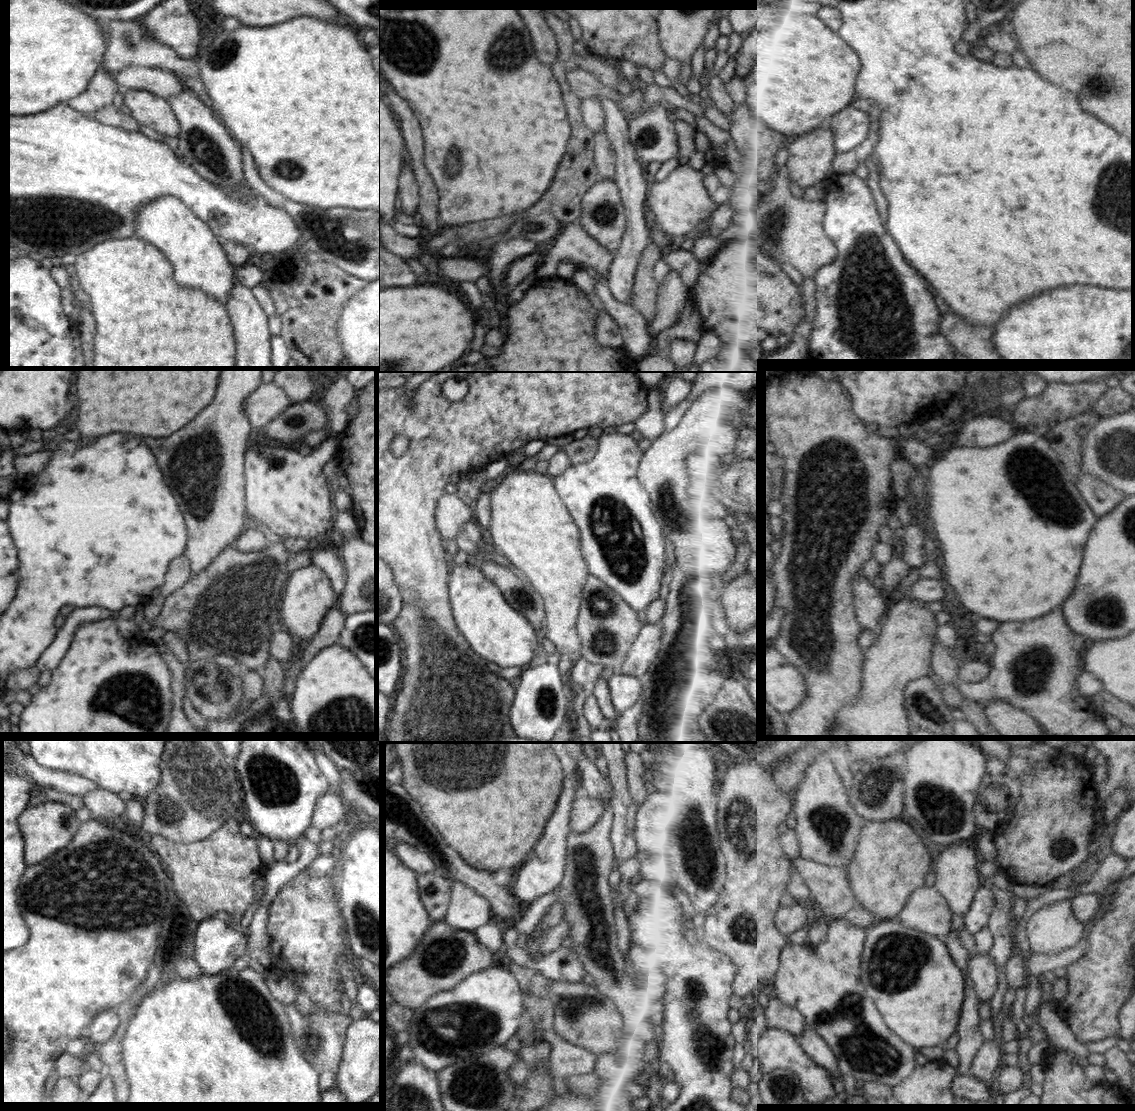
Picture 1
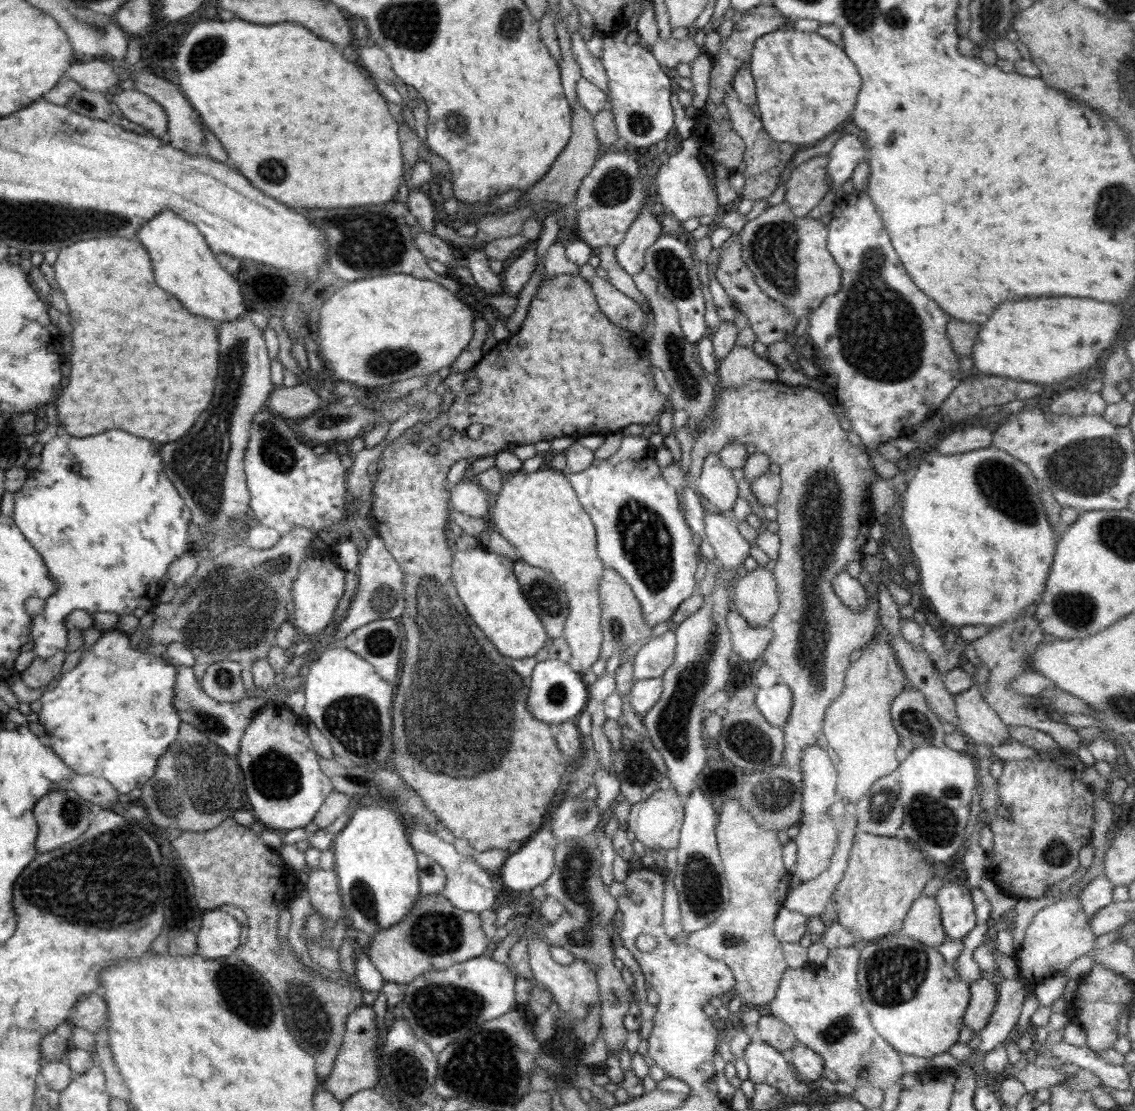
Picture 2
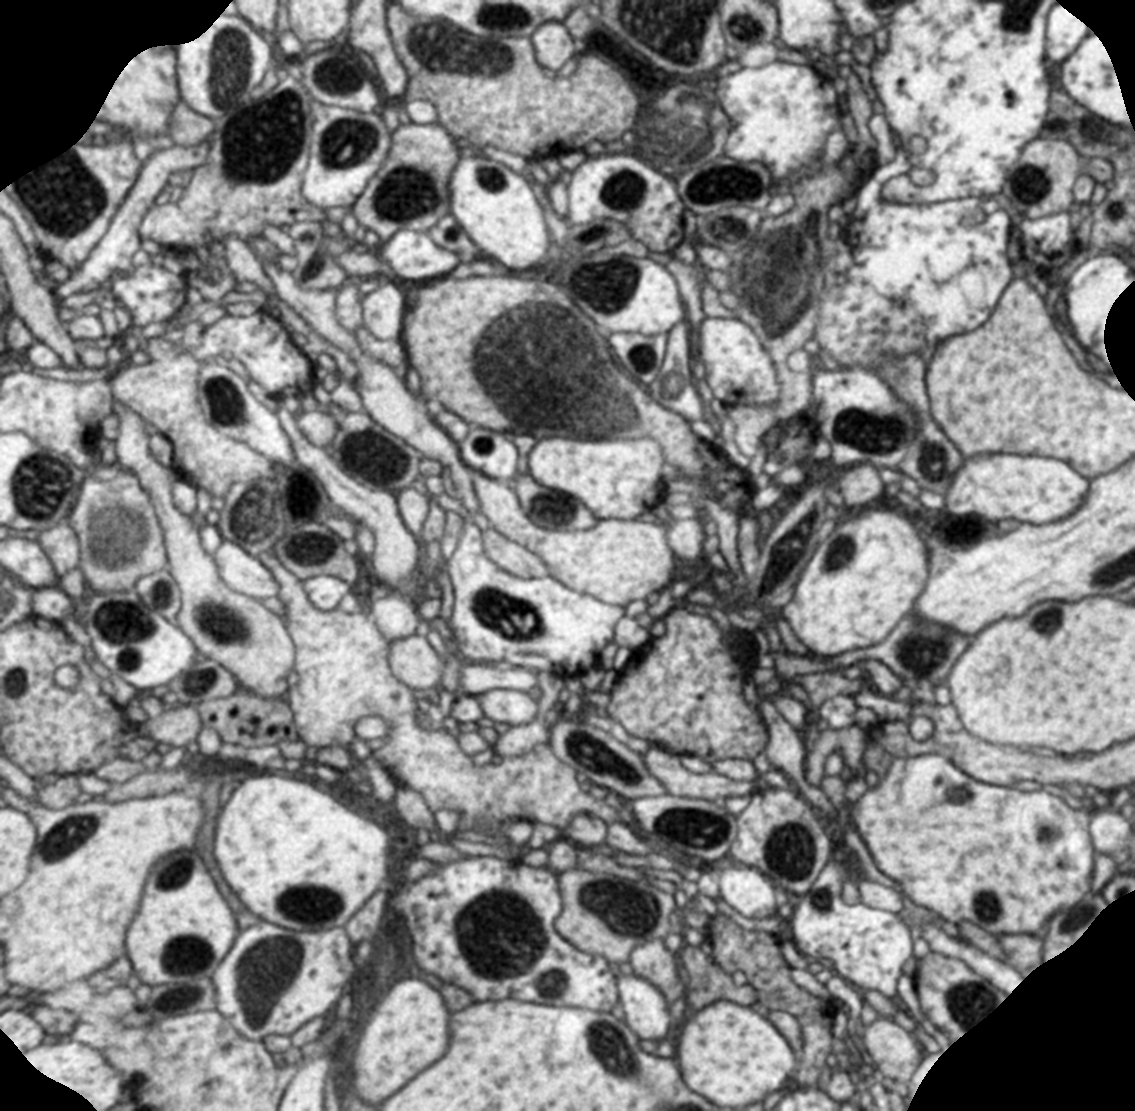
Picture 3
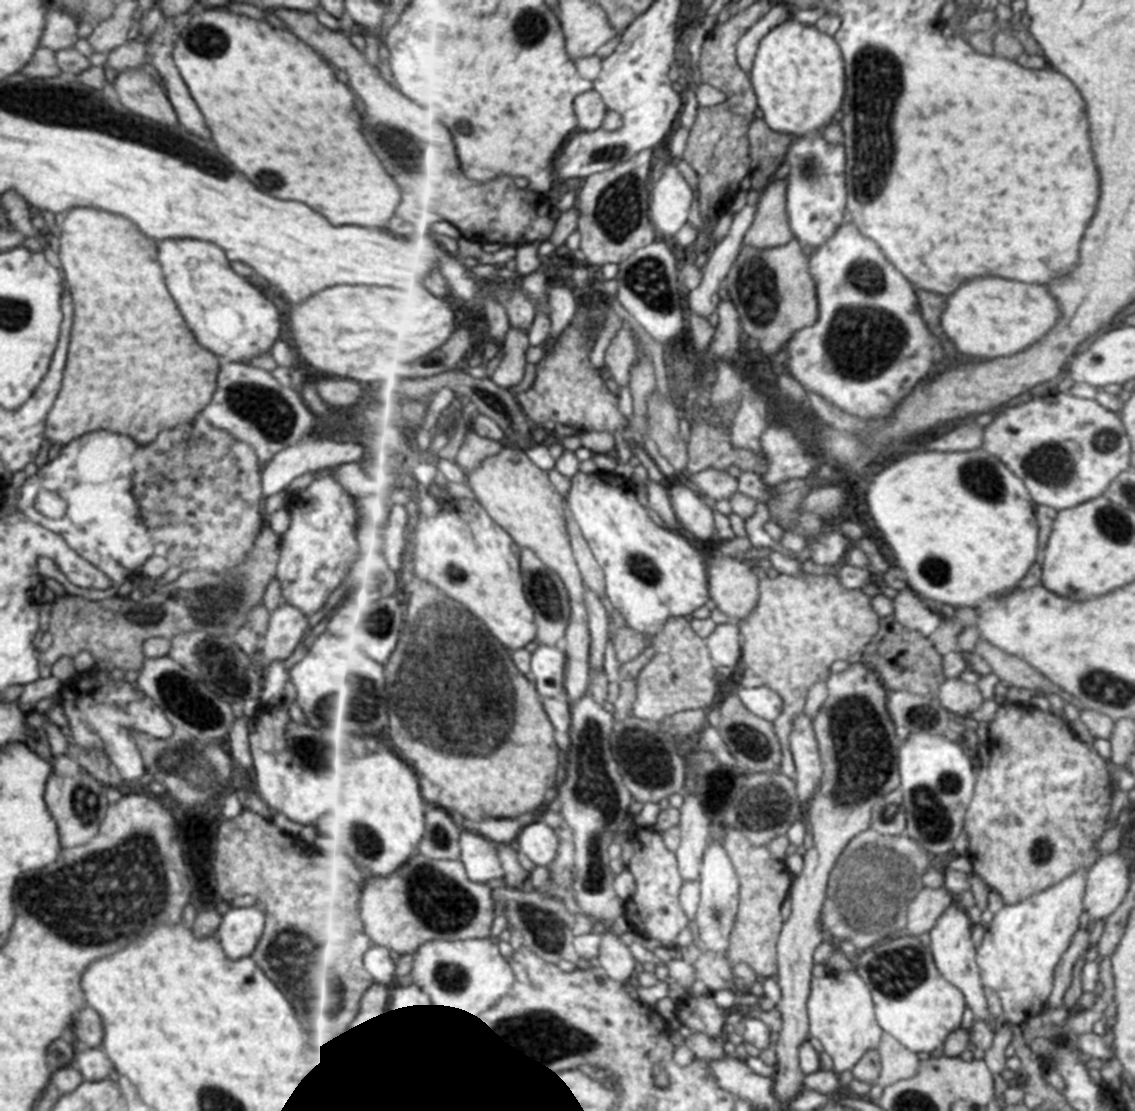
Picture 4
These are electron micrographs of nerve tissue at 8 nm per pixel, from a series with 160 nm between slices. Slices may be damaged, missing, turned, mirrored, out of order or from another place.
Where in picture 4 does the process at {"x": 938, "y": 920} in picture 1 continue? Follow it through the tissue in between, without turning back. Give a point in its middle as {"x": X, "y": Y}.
{"x": 926, "y": 910}

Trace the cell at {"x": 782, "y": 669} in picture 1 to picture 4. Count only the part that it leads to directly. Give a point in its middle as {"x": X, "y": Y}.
{"x": 762, "y": 702}

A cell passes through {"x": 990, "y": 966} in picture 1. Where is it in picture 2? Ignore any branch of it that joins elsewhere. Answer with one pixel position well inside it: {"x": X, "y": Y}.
{"x": 983, "y": 996}

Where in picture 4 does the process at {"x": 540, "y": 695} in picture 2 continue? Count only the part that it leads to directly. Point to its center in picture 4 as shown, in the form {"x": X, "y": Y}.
{"x": 548, "y": 664}

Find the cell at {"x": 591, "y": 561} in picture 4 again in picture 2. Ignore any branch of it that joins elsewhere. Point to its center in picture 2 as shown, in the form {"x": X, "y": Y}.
{"x": 622, "y": 621}

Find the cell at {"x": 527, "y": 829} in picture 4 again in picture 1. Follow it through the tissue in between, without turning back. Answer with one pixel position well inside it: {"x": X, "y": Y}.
{"x": 543, "y": 875}

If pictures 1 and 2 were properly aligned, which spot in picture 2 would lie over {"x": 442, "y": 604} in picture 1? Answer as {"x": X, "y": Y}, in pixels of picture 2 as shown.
{"x": 455, "y": 597}

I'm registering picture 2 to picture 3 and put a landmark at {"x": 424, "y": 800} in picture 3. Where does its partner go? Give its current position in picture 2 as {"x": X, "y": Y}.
{"x": 841, "y": 481}

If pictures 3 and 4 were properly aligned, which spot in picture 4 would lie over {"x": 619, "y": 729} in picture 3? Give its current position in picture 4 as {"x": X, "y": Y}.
{"x": 633, "y": 406}

